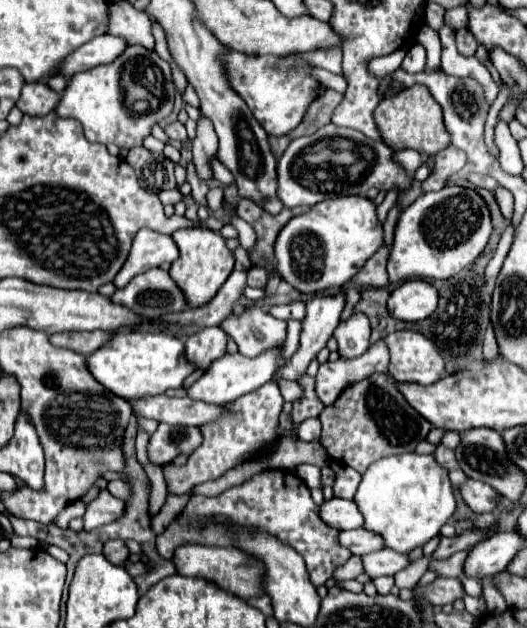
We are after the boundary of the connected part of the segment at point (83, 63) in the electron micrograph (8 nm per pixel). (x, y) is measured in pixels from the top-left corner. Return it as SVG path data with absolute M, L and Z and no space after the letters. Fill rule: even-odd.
M98 36L94 40L90 40L86 46L80 46L78 50L74 50L74 54L70 54L70 58L66 58L66 66L62 66L62 76L72 78L78 72L90 70L94 66L100 64L108 64L112 60L116 60L124 50L126 50L128 42L116 36Z

